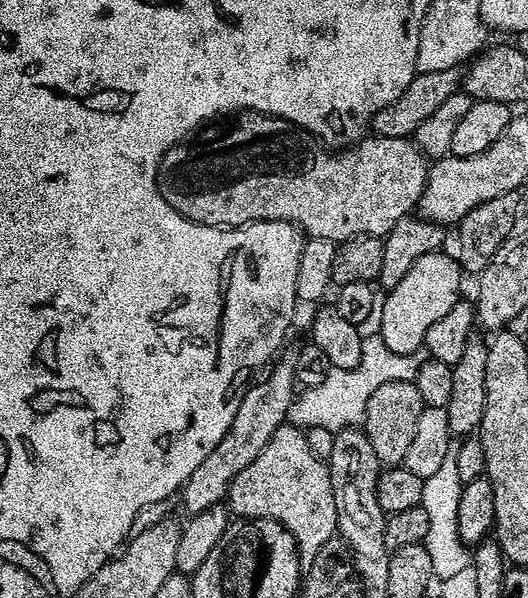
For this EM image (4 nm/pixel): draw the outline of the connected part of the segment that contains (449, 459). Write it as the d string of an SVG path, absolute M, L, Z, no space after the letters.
M451 443L445 452L444 463L441 464L432 476L424 479L422 486L422 504L428 515L429 532L423 541L429 560L432 561L433 572L438 581L452 578L458 571L471 564L471 556L468 547L459 538L457 532L458 501L461 500L463 483L457 471L458 443Z

